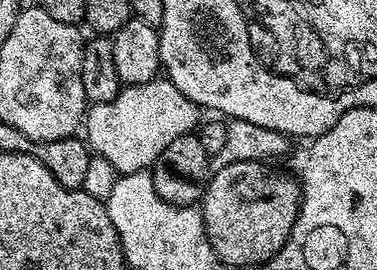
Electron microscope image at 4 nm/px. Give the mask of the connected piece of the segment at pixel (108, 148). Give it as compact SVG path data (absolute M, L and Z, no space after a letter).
M158 77L150 82L124 86L110 102L92 104L86 112L85 137L90 148L117 170L118 174L133 174L152 168L159 154L171 142L183 135L194 132L201 121L201 109L197 103L185 97L167 77Z

